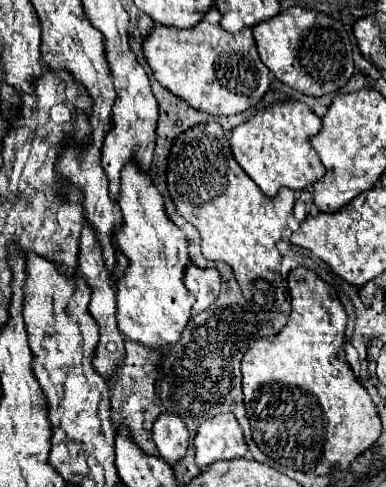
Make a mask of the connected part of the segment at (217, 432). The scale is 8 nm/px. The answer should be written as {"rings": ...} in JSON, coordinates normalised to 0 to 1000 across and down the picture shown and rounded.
{"rings":[[[601,848],[560,852],[528,864],[503,897],[503,922],[508,922],[508,955],[518,963],[575,943],[637,938],[642,930],[627,881],[611,856],[601,856]]]}

